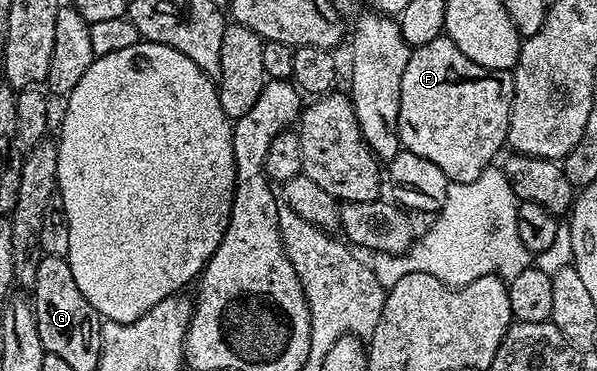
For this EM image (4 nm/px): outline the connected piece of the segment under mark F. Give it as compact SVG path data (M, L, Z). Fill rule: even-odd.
M441 34L434 42L426 42L426 46L412 49L410 62L406 62L406 74L402 74L402 94L398 106L398 134L401 145L407 151L418 154L418 158L426 158L426 162L434 162L442 174L453 184L469 184L474 182L487 168L493 167L500 147L505 147L508 139L508 123L514 98L514 82L511 71L490 70L486 66L478 66L478 62L470 62L458 46Z

